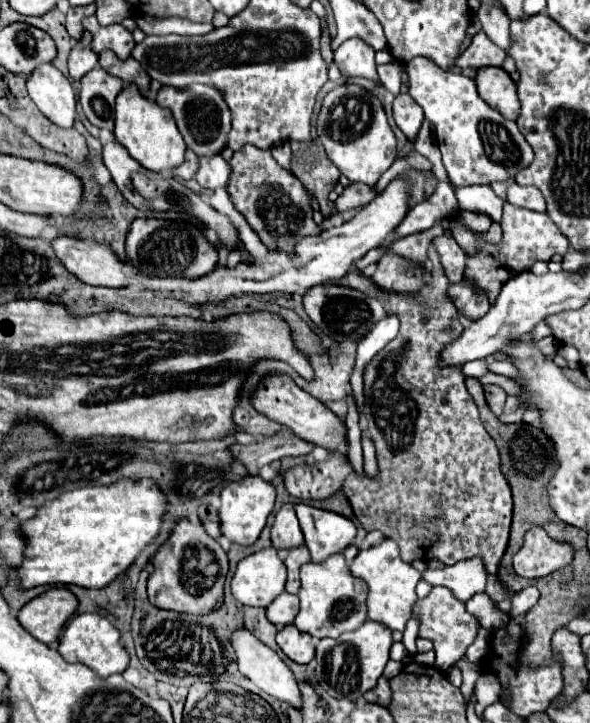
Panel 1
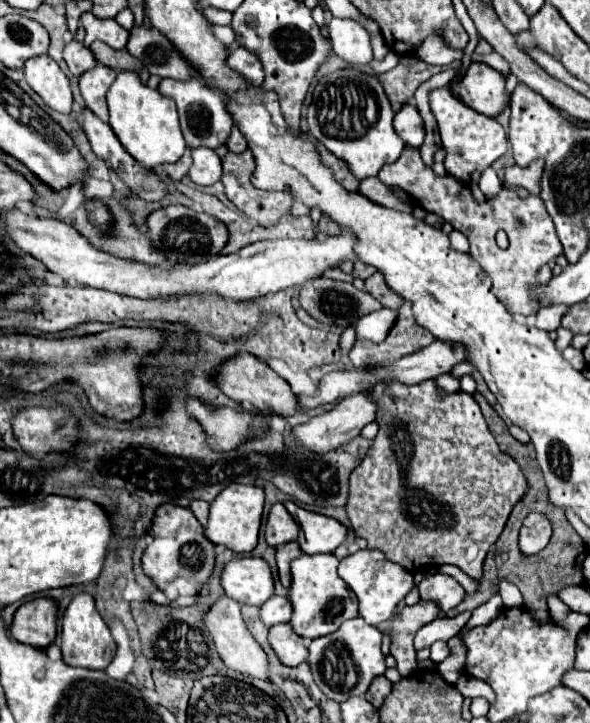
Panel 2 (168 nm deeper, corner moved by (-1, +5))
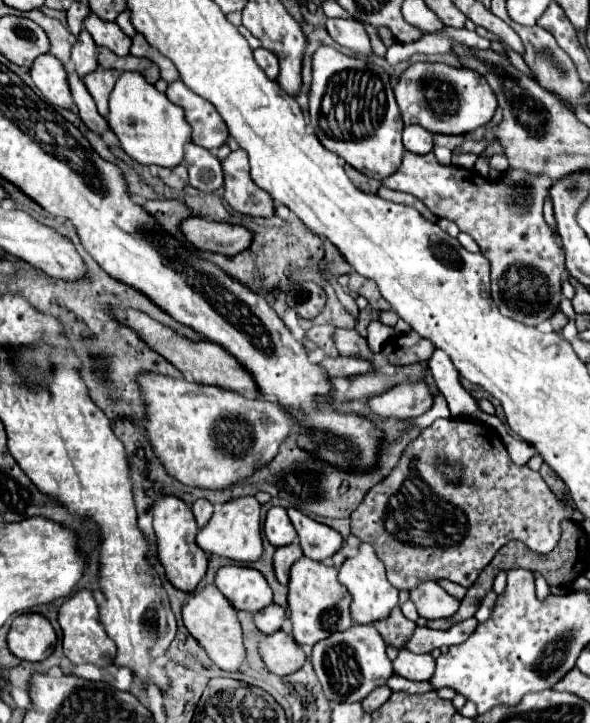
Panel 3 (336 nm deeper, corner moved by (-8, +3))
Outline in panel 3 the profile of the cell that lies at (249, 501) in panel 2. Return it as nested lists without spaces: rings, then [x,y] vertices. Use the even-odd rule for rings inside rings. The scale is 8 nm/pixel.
[[[254,496],[232,498],[214,510],[210,522],[198,532],[196,542],[210,554],[226,556],[236,562],[254,562],[262,556],[262,532],[260,532],[260,502]]]

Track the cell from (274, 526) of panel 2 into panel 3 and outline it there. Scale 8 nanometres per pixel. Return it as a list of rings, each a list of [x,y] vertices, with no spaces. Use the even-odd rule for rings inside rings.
[[[282,506],[268,510],[266,522],[264,522],[264,534],[266,534],[268,542],[276,548],[292,544],[298,540],[298,534],[294,532],[294,526],[290,524],[286,508],[282,508]]]

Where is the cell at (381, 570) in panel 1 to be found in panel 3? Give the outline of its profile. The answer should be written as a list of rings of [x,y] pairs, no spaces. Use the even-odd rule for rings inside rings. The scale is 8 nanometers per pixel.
[[[362,544],[358,548],[358,554],[352,558],[346,558],[346,562],[338,570],[338,580],[350,590],[352,594],[352,620],[358,624],[372,624],[378,620],[386,620],[390,616],[392,608],[398,606],[398,590],[388,582],[386,568],[378,560],[374,548],[370,544]]]

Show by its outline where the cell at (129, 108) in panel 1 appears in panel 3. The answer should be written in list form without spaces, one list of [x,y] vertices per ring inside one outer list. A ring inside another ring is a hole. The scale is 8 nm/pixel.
[[[124,72],[118,78],[110,96],[108,124],[122,142],[124,152],[140,164],[174,168],[184,160],[184,146],[190,142],[190,124],[186,124],[182,108],[148,84],[138,72]]]

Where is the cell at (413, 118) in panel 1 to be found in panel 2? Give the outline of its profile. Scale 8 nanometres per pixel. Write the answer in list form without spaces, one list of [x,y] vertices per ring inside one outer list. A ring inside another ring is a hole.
[[[405,104],[395,114],[395,132],[405,142],[405,146],[419,148],[423,144],[425,128],[423,128],[423,120],[421,120],[421,116],[413,104]]]

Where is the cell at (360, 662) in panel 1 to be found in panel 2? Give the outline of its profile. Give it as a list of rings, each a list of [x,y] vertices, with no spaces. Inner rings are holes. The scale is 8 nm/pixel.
[[[353,618],[341,624],[341,628],[333,634],[315,638],[309,644],[309,666],[313,672],[313,678],[321,692],[335,700],[345,702],[353,696],[363,696],[375,676],[385,674],[385,658],[381,654],[381,638],[383,634],[375,628],[363,622],[363,618]]]

